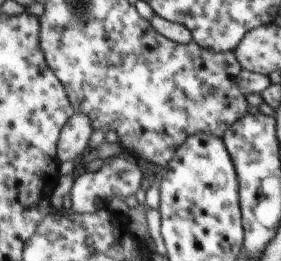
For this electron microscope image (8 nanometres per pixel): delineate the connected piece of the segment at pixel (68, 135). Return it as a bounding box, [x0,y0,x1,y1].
[56,112,93,164]

